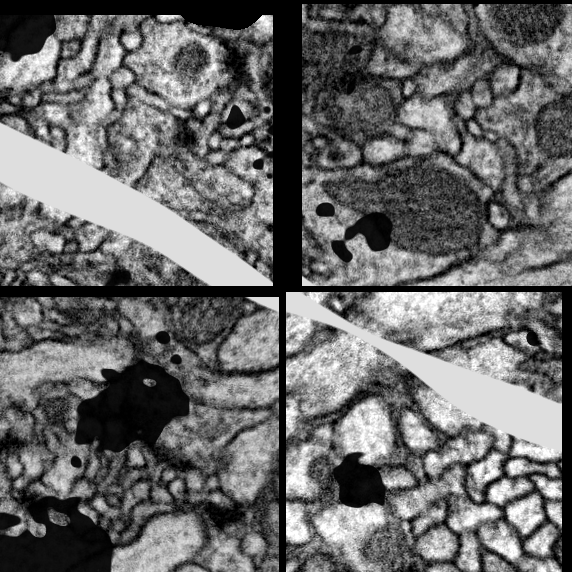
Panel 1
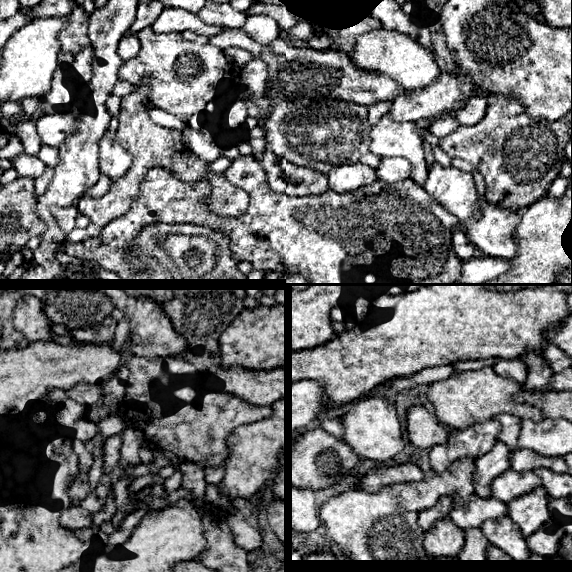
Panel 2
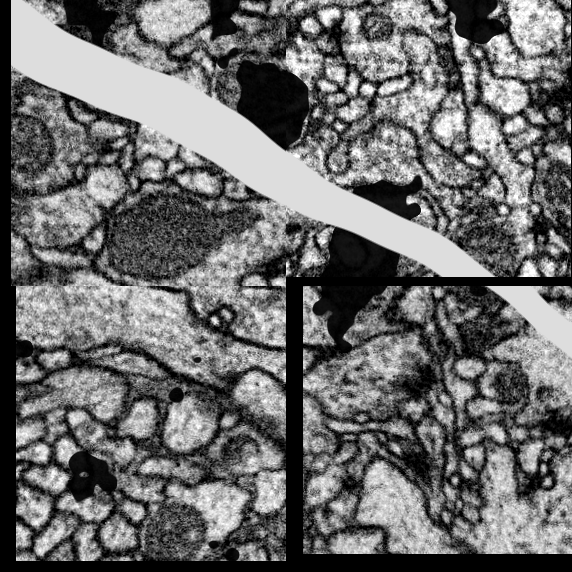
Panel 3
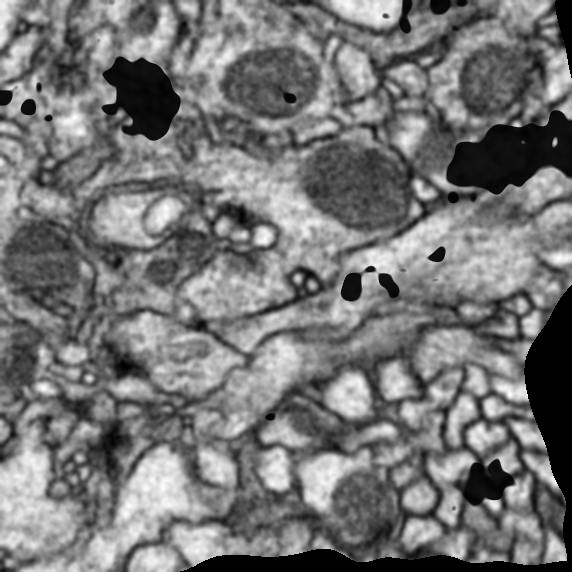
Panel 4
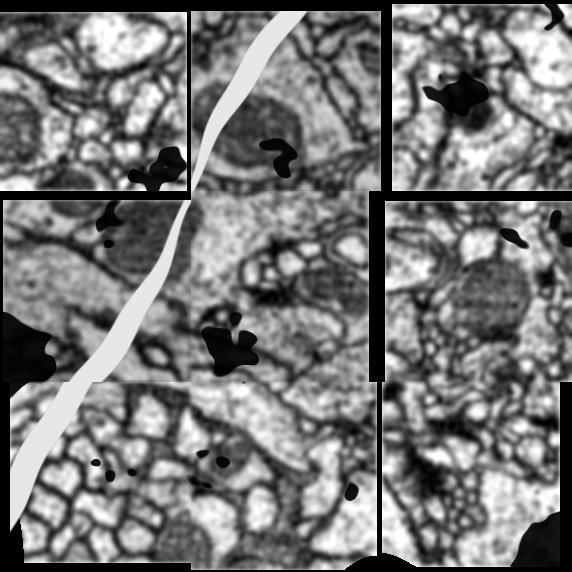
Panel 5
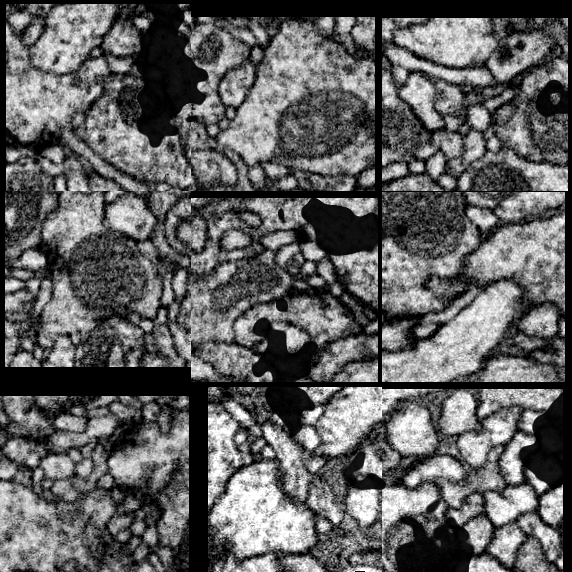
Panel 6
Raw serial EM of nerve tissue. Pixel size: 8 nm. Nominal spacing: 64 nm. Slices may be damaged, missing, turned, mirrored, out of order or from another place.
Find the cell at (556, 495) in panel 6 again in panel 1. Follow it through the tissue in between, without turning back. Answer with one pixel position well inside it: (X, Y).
(527, 514)

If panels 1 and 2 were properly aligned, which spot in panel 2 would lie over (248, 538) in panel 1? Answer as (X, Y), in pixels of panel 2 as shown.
(243, 534)

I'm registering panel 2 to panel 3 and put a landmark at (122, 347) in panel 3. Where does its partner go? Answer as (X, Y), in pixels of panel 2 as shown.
(444, 355)

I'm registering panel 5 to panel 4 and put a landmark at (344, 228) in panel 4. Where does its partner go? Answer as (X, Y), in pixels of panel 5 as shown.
(183, 275)

